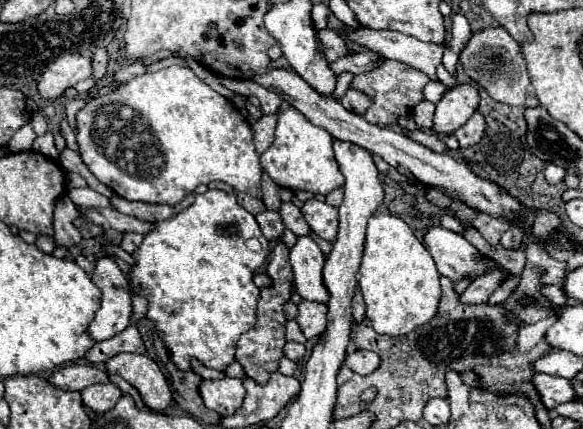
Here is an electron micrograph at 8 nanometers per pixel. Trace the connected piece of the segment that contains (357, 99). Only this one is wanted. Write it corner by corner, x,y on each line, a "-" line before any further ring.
348,89
348,93
340,99
340,103
348,109
348,111
354,111
356,115
364,115
364,111
370,107
372,99
356,89

